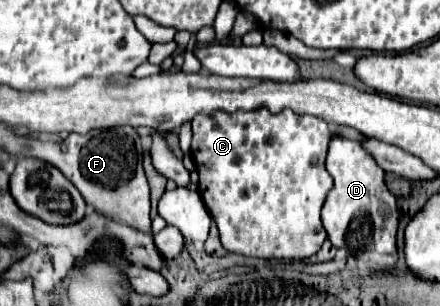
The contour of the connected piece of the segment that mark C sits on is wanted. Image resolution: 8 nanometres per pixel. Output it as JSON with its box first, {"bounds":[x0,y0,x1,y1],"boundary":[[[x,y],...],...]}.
{"bounds":[191,108,333,260],"boundary":[[[255,108],[249,112],[233,112],[227,114],[223,110],[217,110],[215,114],[197,114],[191,122],[193,126],[193,140],[191,140],[191,156],[195,160],[197,172],[199,172],[199,194],[211,212],[219,234],[221,234],[221,244],[227,252],[233,254],[243,254],[243,256],[255,256],[255,258],[285,258],[285,260],[305,260],[311,258],[327,238],[323,226],[321,226],[321,206],[333,188],[333,178],[325,168],[325,156],[329,150],[329,142],[333,138],[333,132],[329,130],[327,122],[321,118],[315,118],[311,114],[295,114],[293,110],[281,110],[279,114],[269,112],[267,108]]]}

